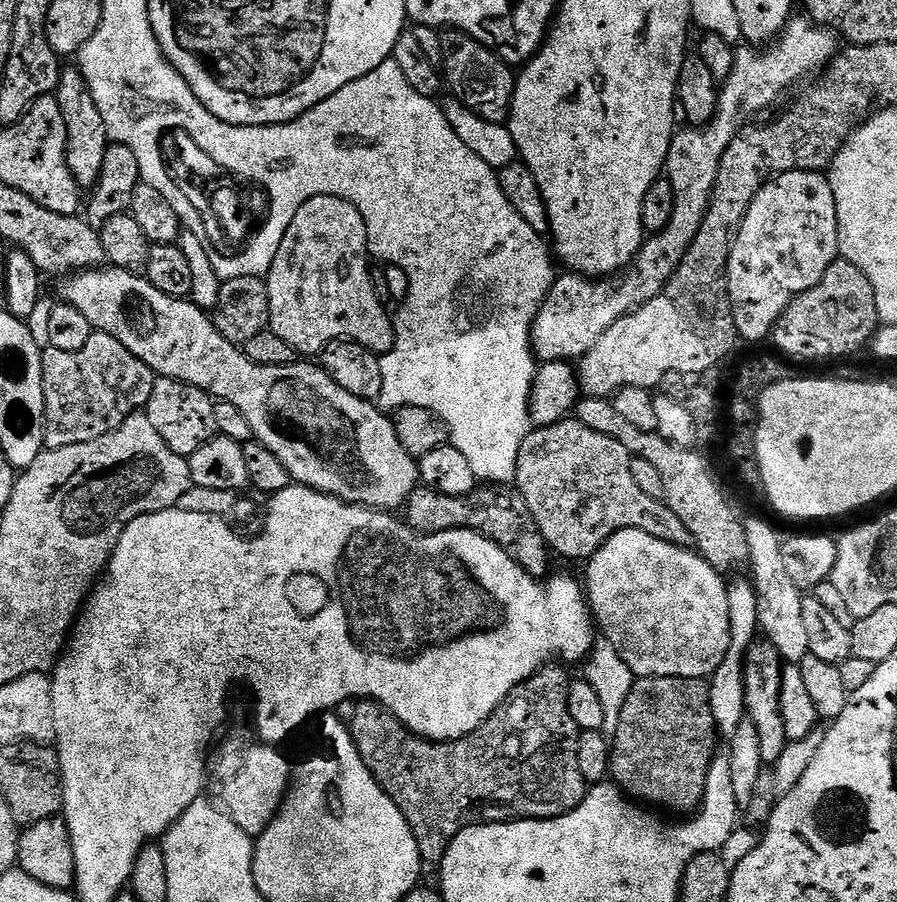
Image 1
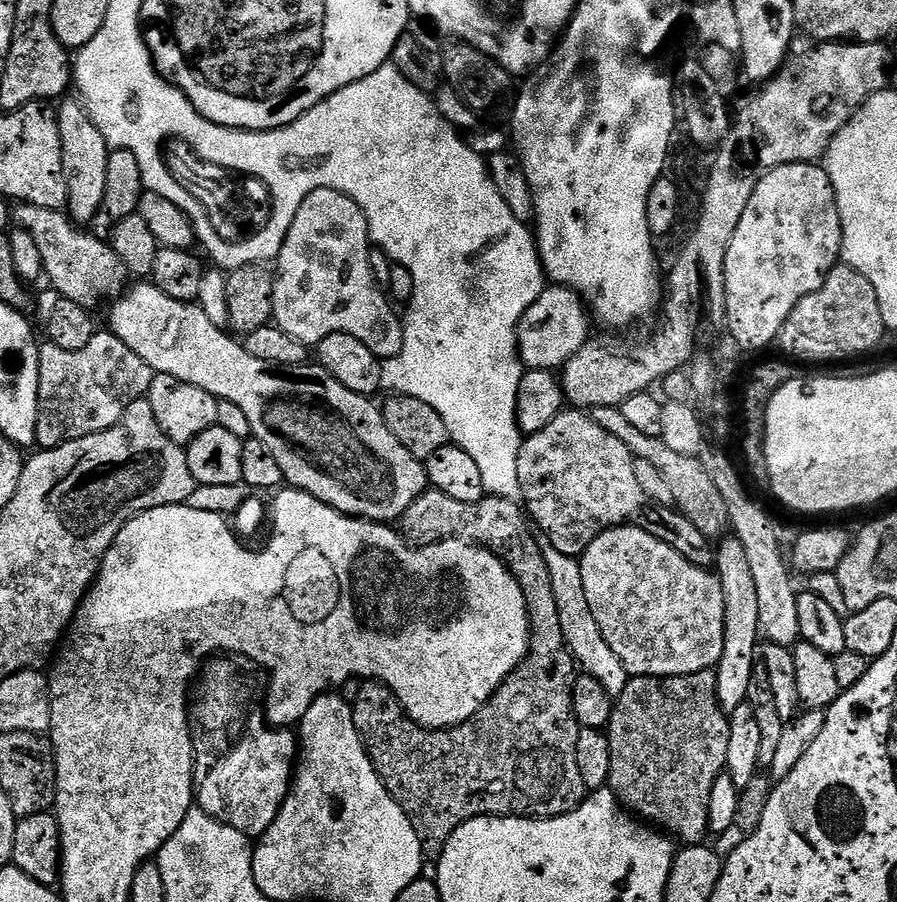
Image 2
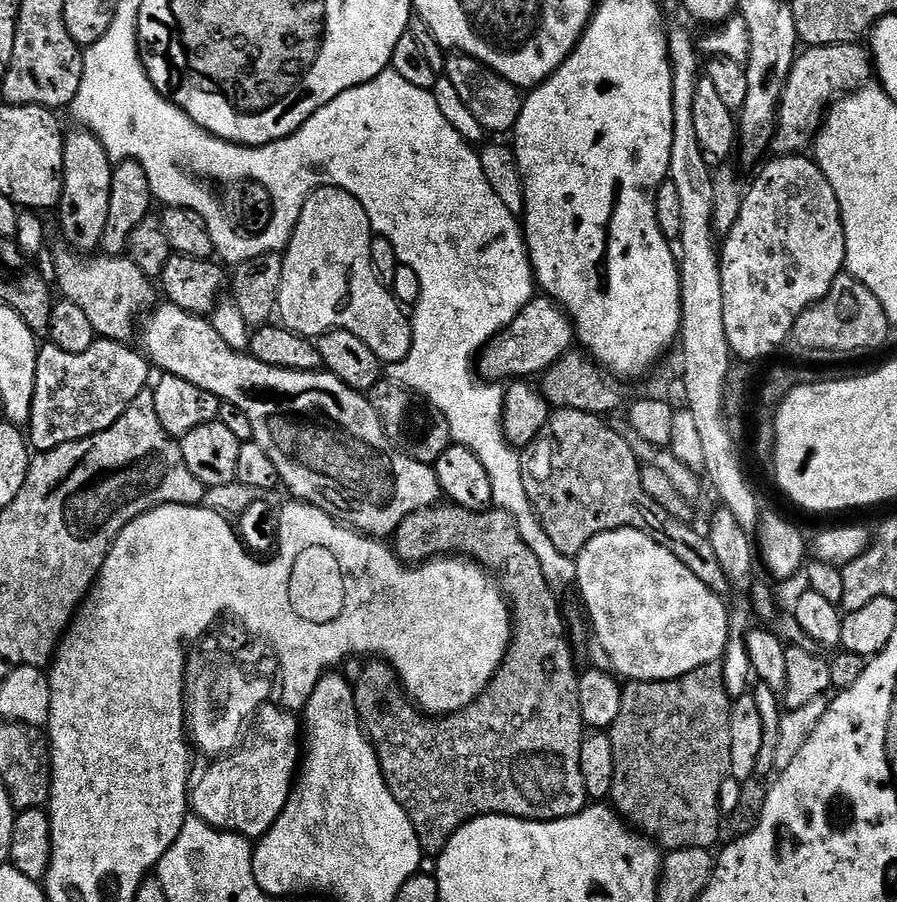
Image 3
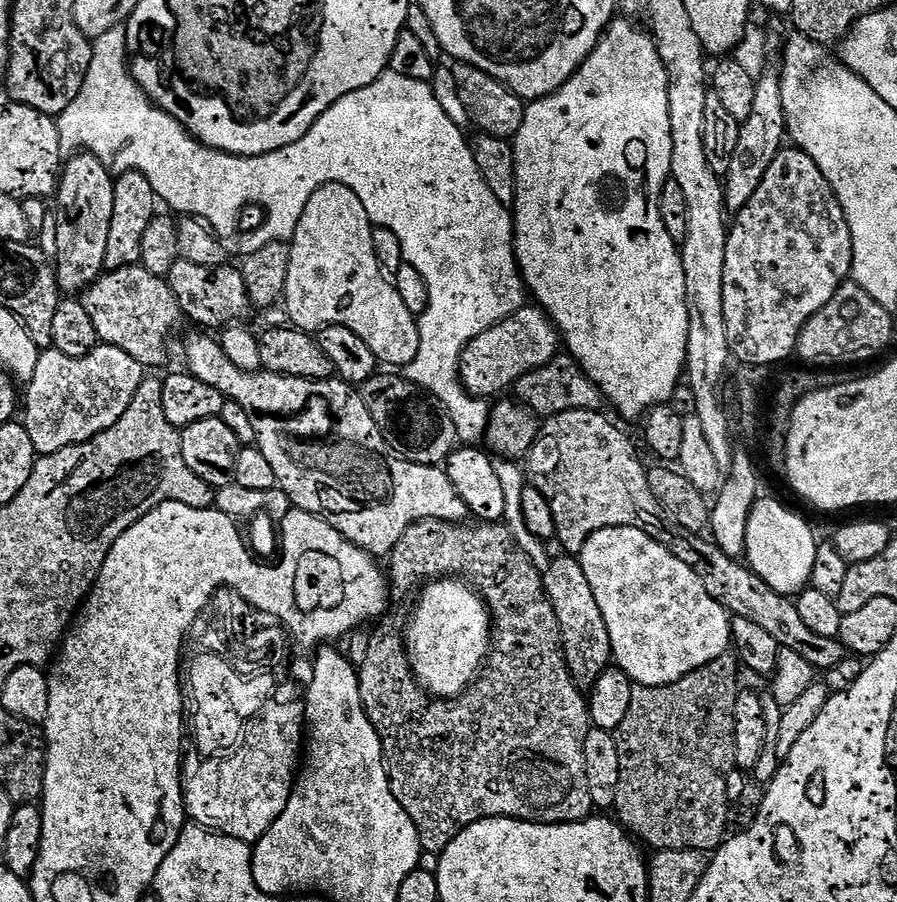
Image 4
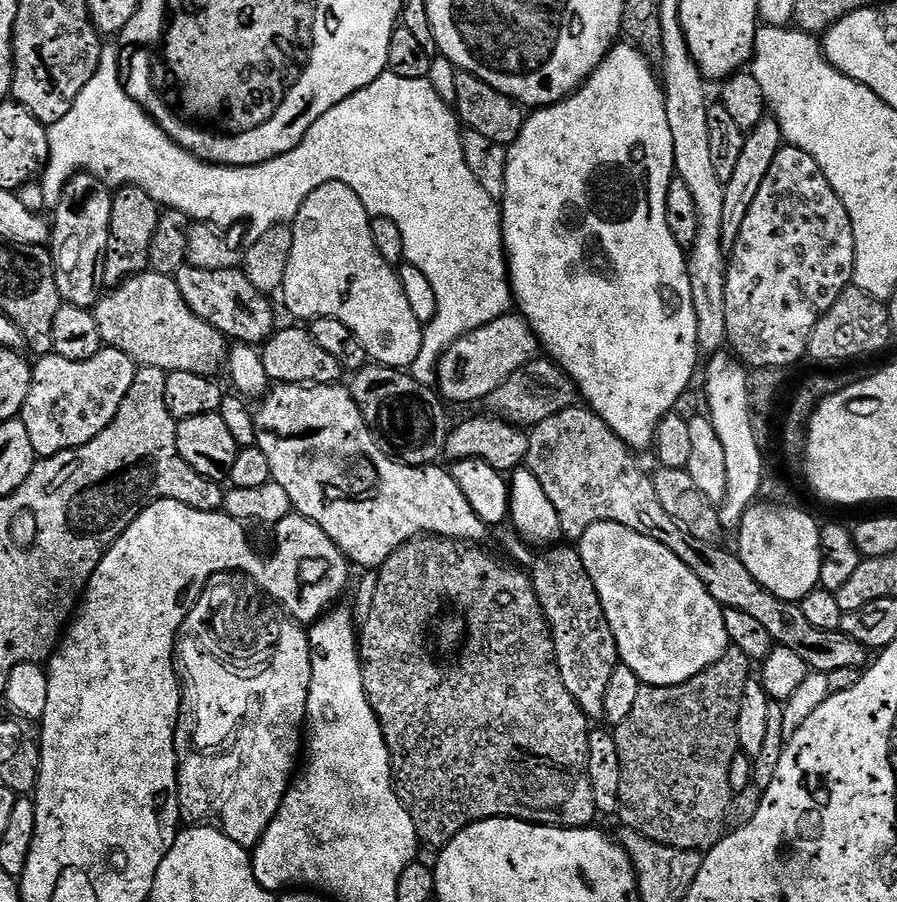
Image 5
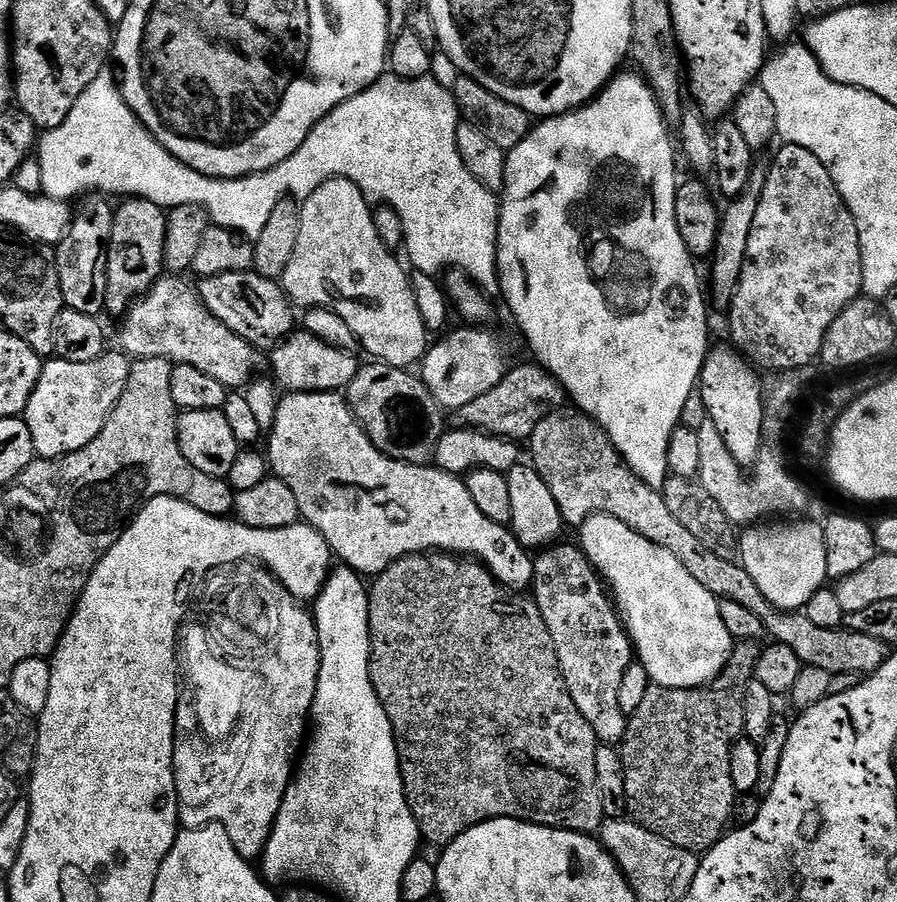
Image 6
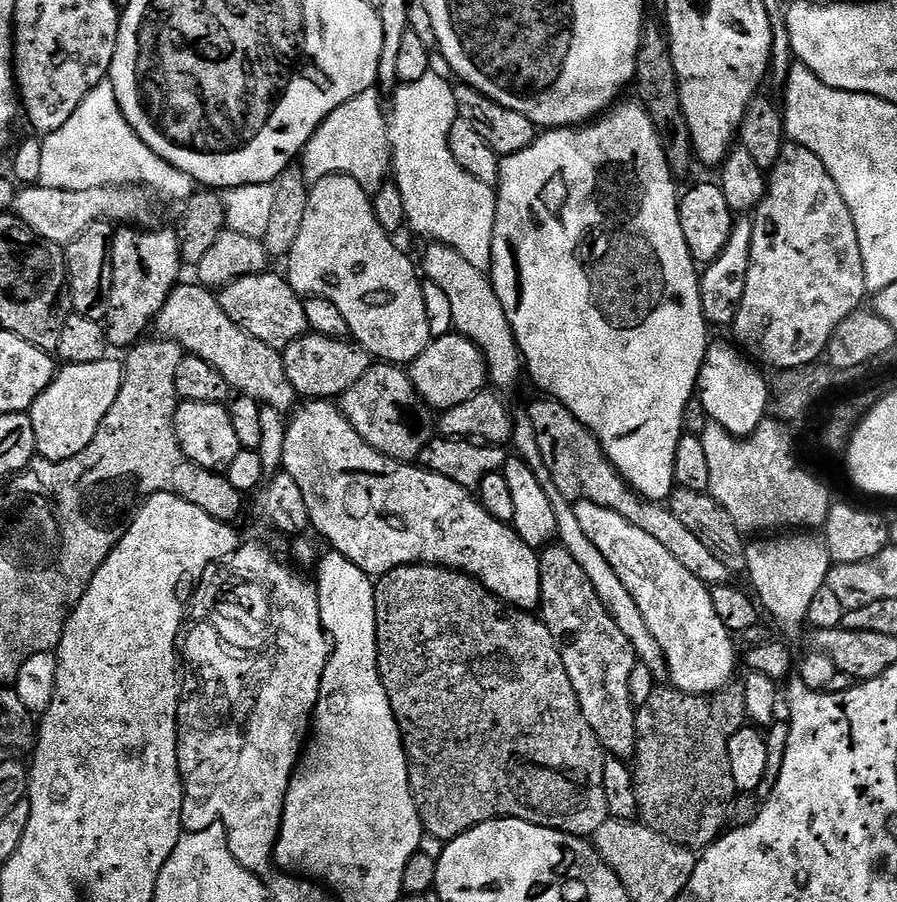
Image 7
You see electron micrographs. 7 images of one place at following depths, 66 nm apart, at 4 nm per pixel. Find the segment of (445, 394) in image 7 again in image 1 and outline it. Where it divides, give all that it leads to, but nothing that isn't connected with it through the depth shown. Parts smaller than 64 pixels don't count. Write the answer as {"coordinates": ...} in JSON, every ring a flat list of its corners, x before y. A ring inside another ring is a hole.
{"coordinates":[[804,14,793,15,783,32,775,42,764,47,743,46,735,49,733,70,719,85,716,107,707,124,703,126,684,126,672,138,666,161,666,178,672,183,674,190,674,210,670,222,660,232,649,235,640,246,640,253,634,257,627,268,615,273,611,278,596,279,579,274,557,275,552,282,552,289,542,302,538,314,532,323,532,354,537,361,549,364,555,360,579,361,581,356,618,322,618,318,628,316,635,308,641,308,650,298,654,298,666,286,666,282,678,270,690,242,694,242,694,234,698,234,698,226,702,226,702,218,708,209,708,203,714,190,714,182,718,178,718,166,722,162,722,154,726,146,730,146,740,129,753,123,767,108,772,108,784,96,787,88,795,89,803,76,811,77,812,71,823,69,838,51,837,33,825,28]]}

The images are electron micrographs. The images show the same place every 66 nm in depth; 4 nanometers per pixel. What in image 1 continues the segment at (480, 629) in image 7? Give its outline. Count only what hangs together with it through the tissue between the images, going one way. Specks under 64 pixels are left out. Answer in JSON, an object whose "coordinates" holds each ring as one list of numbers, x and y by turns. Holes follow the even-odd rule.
{"coordinates":[[489,483,477,487,471,496,447,496,433,488,418,486,408,495,408,503,403,505,402,512,405,512,408,527,421,534,447,528,479,530,506,550,506,554,510,554,510,558,514,558,514,562,523,566,531,576,544,578,549,575,549,546,542,538,542,530,538,530,538,522,534,522,534,514,530,514,530,506,526,506,515,487],[545,666,539,672,533,673,528,680,519,684,514,691,505,698,499,706,490,714,490,718,486,722,482,722,482,726,478,726,478,730,474,730,470,734,466,734,457,740,426,740,423,736,416,736,403,724,399,724,389,712,385,712,383,708,374,700,361,700,356,704,356,709,351,720,347,721,348,730,352,733,354,742,358,746,358,754,362,758,362,762,370,770,370,774,376,778,378,783,384,787,384,792,398,806,398,810,402,810,402,814,406,818,406,822,410,826,410,830,414,834,414,842,418,842,418,850,420,851,421,861,432,863,432,866,439,865,444,859,448,843,462,831,463,828,470,824,475,824,481,818,492,818,496,812,496,808,504,808,503,819,511,822,517,818,525,820,551,820,554,816,565,816,568,812,573,812,577,806,584,800,586,785,582,778,582,770,578,770,578,742,580,741,580,732,576,727,576,723,570,718,568,710,568,686,570,676,567,676,560,668,552,668,553,666]]}

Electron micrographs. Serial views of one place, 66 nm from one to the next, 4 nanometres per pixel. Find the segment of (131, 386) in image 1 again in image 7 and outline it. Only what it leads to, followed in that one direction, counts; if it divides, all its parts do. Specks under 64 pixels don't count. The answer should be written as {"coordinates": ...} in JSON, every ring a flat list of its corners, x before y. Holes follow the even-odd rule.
{"coordinates":[[104,358,92,364,71,364,61,367,50,386,32,403,30,415,34,426,36,450,41,457,53,462,69,460,94,438,102,418,114,406,124,377,124,365,119,359]]}

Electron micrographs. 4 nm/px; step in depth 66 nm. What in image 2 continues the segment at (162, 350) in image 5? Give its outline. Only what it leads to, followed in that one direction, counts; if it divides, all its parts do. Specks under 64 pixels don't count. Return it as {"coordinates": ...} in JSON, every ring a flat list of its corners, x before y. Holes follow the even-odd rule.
{"coordinates":[[17,203,14,208,14,220,19,227,34,234,38,245,38,254,42,254,44,276,51,287,60,292,63,299,77,303,89,310,103,302,104,296,115,298,130,284,128,267,118,258,107,239,95,234,87,236,85,229,73,224,71,216,58,210,46,210,42,206]]}

